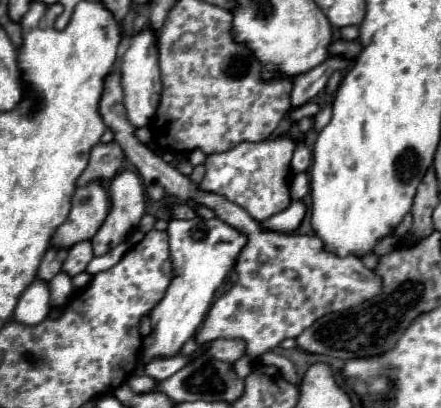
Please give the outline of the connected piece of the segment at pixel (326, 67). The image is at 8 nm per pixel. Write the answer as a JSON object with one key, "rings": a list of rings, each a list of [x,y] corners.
{"rings":[[[327,59],[321,65],[309,69],[307,73],[301,73],[293,79],[293,91],[291,91],[291,103],[293,107],[301,107],[305,105],[309,99],[313,99],[319,91],[323,91],[327,77],[333,71],[345,69],[349,63],[345,63],[343,59]]]}

